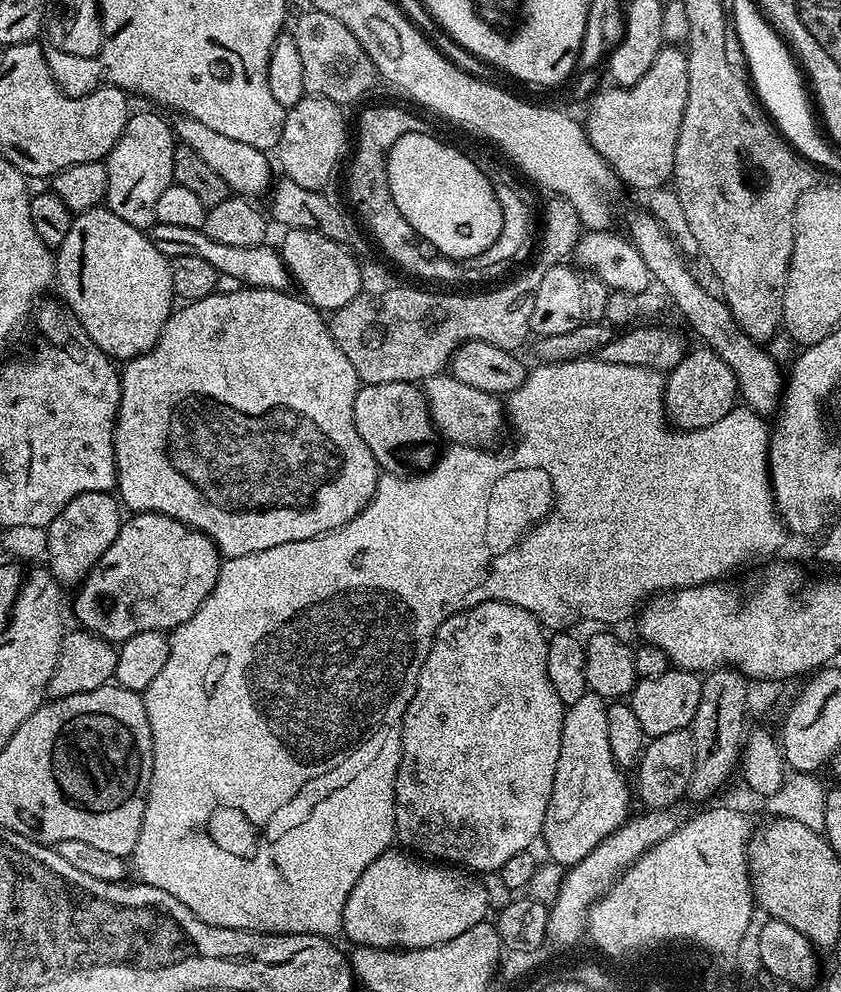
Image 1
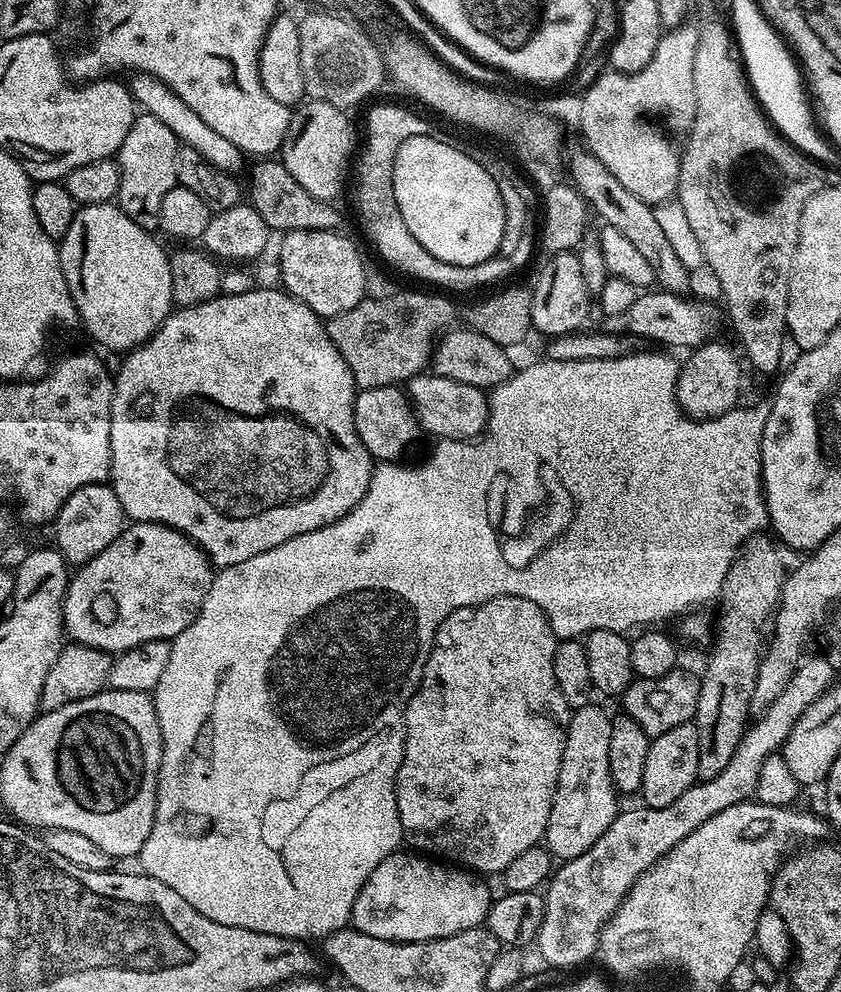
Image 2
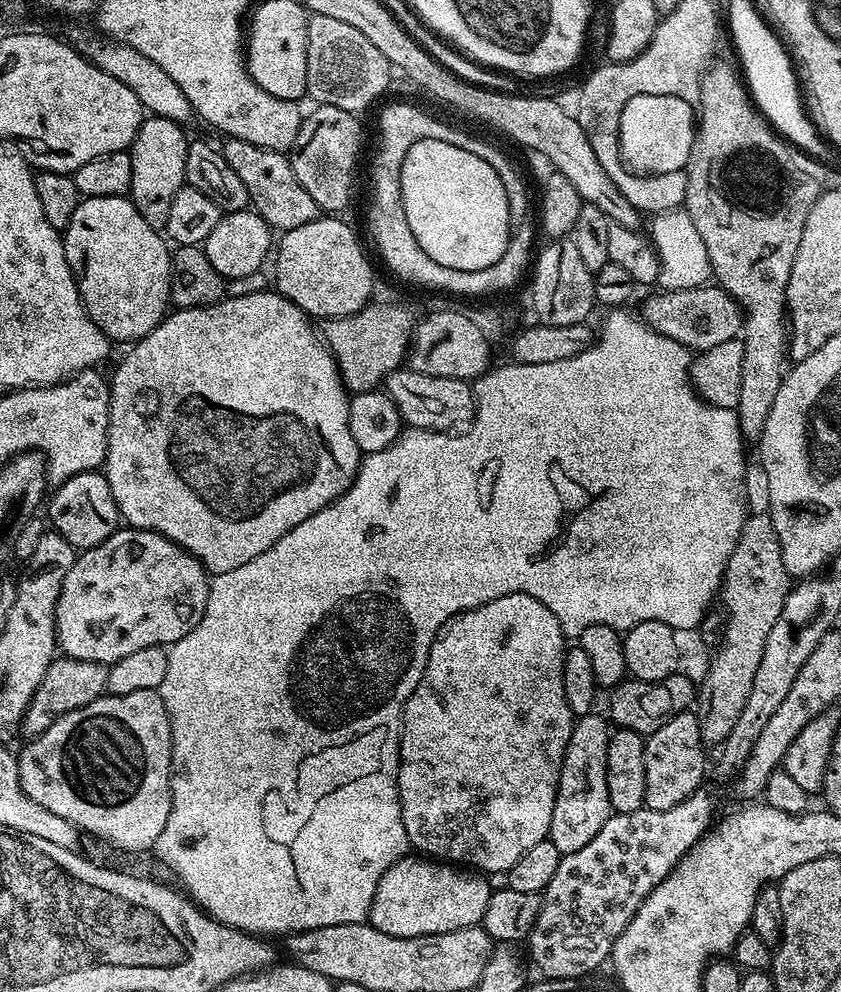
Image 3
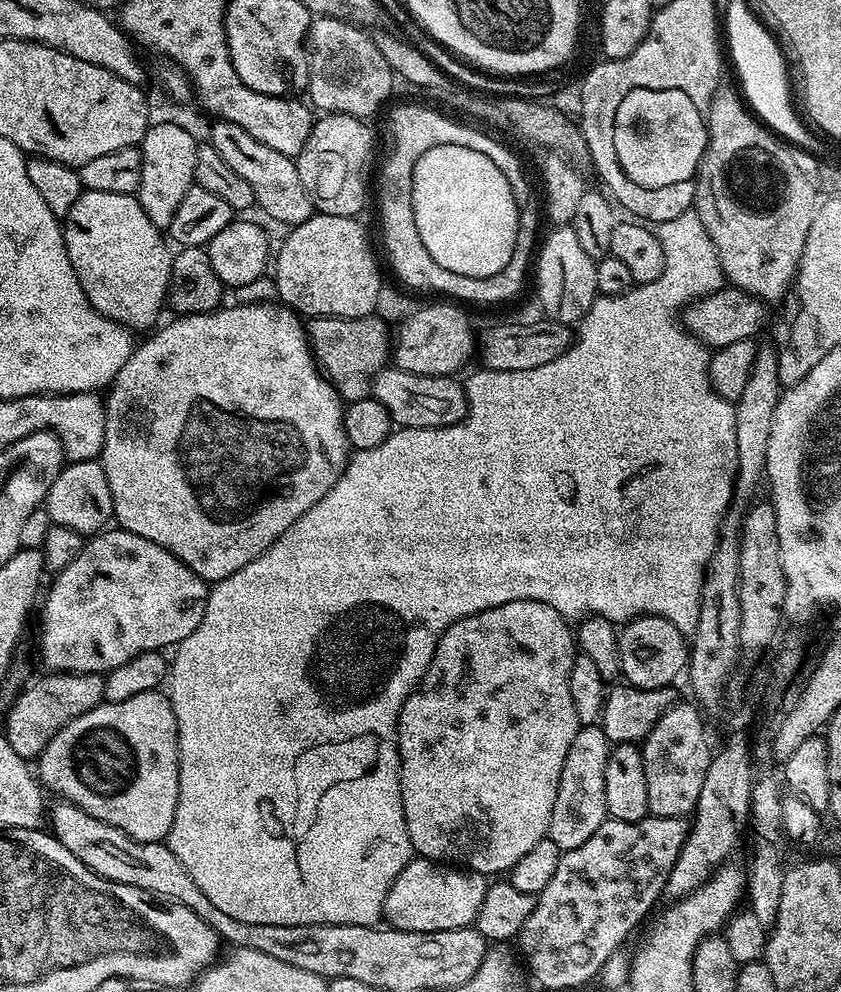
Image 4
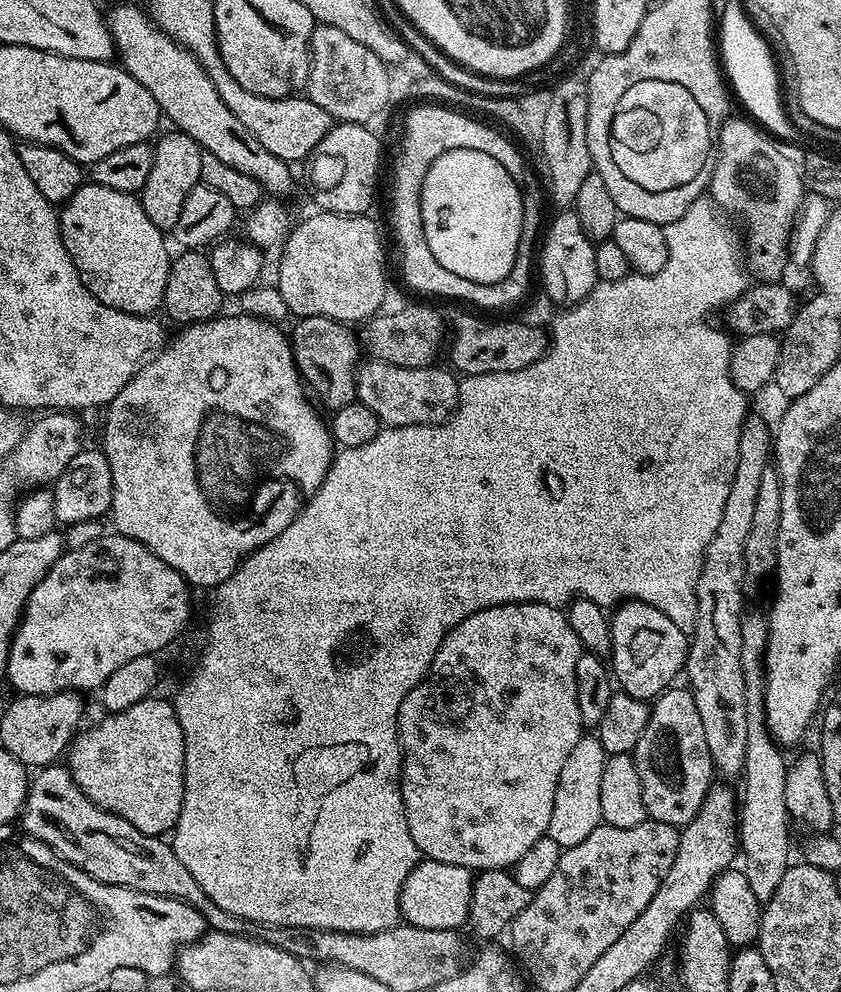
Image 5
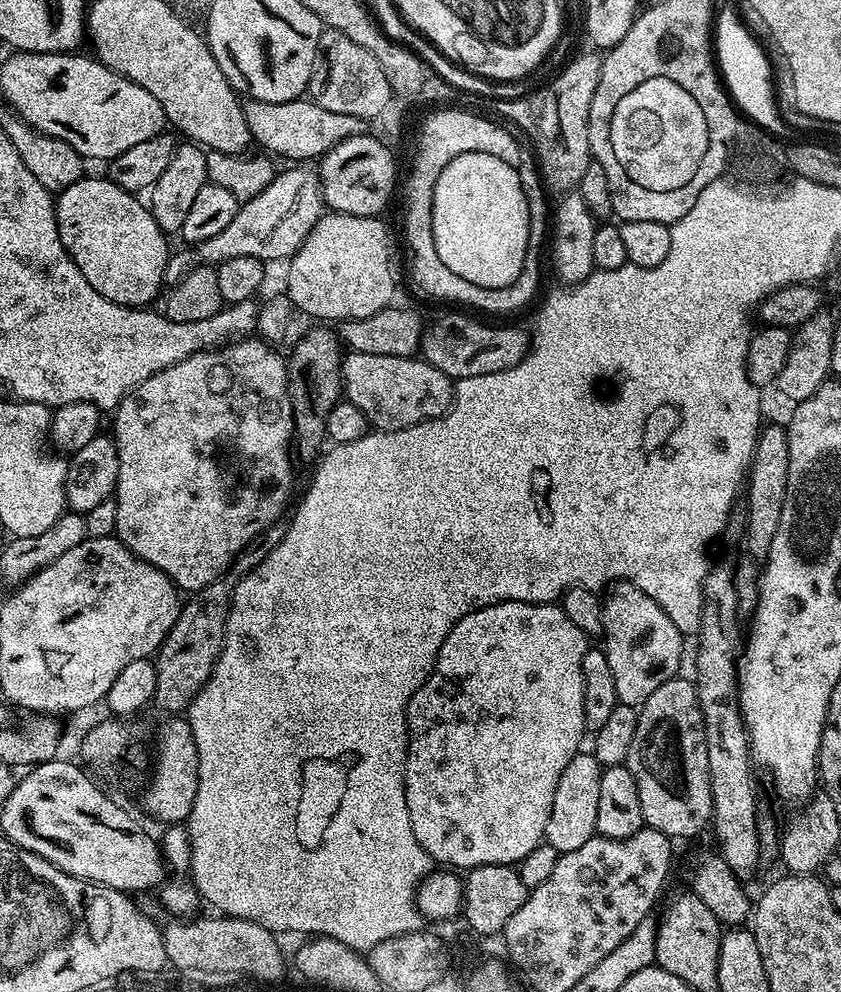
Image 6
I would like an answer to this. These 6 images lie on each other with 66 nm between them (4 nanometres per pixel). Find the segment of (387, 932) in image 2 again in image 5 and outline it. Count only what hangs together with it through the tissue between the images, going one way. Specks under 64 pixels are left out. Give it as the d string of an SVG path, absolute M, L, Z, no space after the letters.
M427 858L410 870L400 895L400 912L407 923L426 930L463 929L472 898L473 869Z

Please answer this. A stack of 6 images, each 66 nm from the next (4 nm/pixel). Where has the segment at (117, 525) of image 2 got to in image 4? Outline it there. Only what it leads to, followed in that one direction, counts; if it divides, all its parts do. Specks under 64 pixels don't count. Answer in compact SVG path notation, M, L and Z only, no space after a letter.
M99 459L65 463L53 485L50 486L43 507L53 524L66 526L85 538L91 538L105 531L114 520L112 515L114 502L110 498L110 482L106 482L104 465Z

